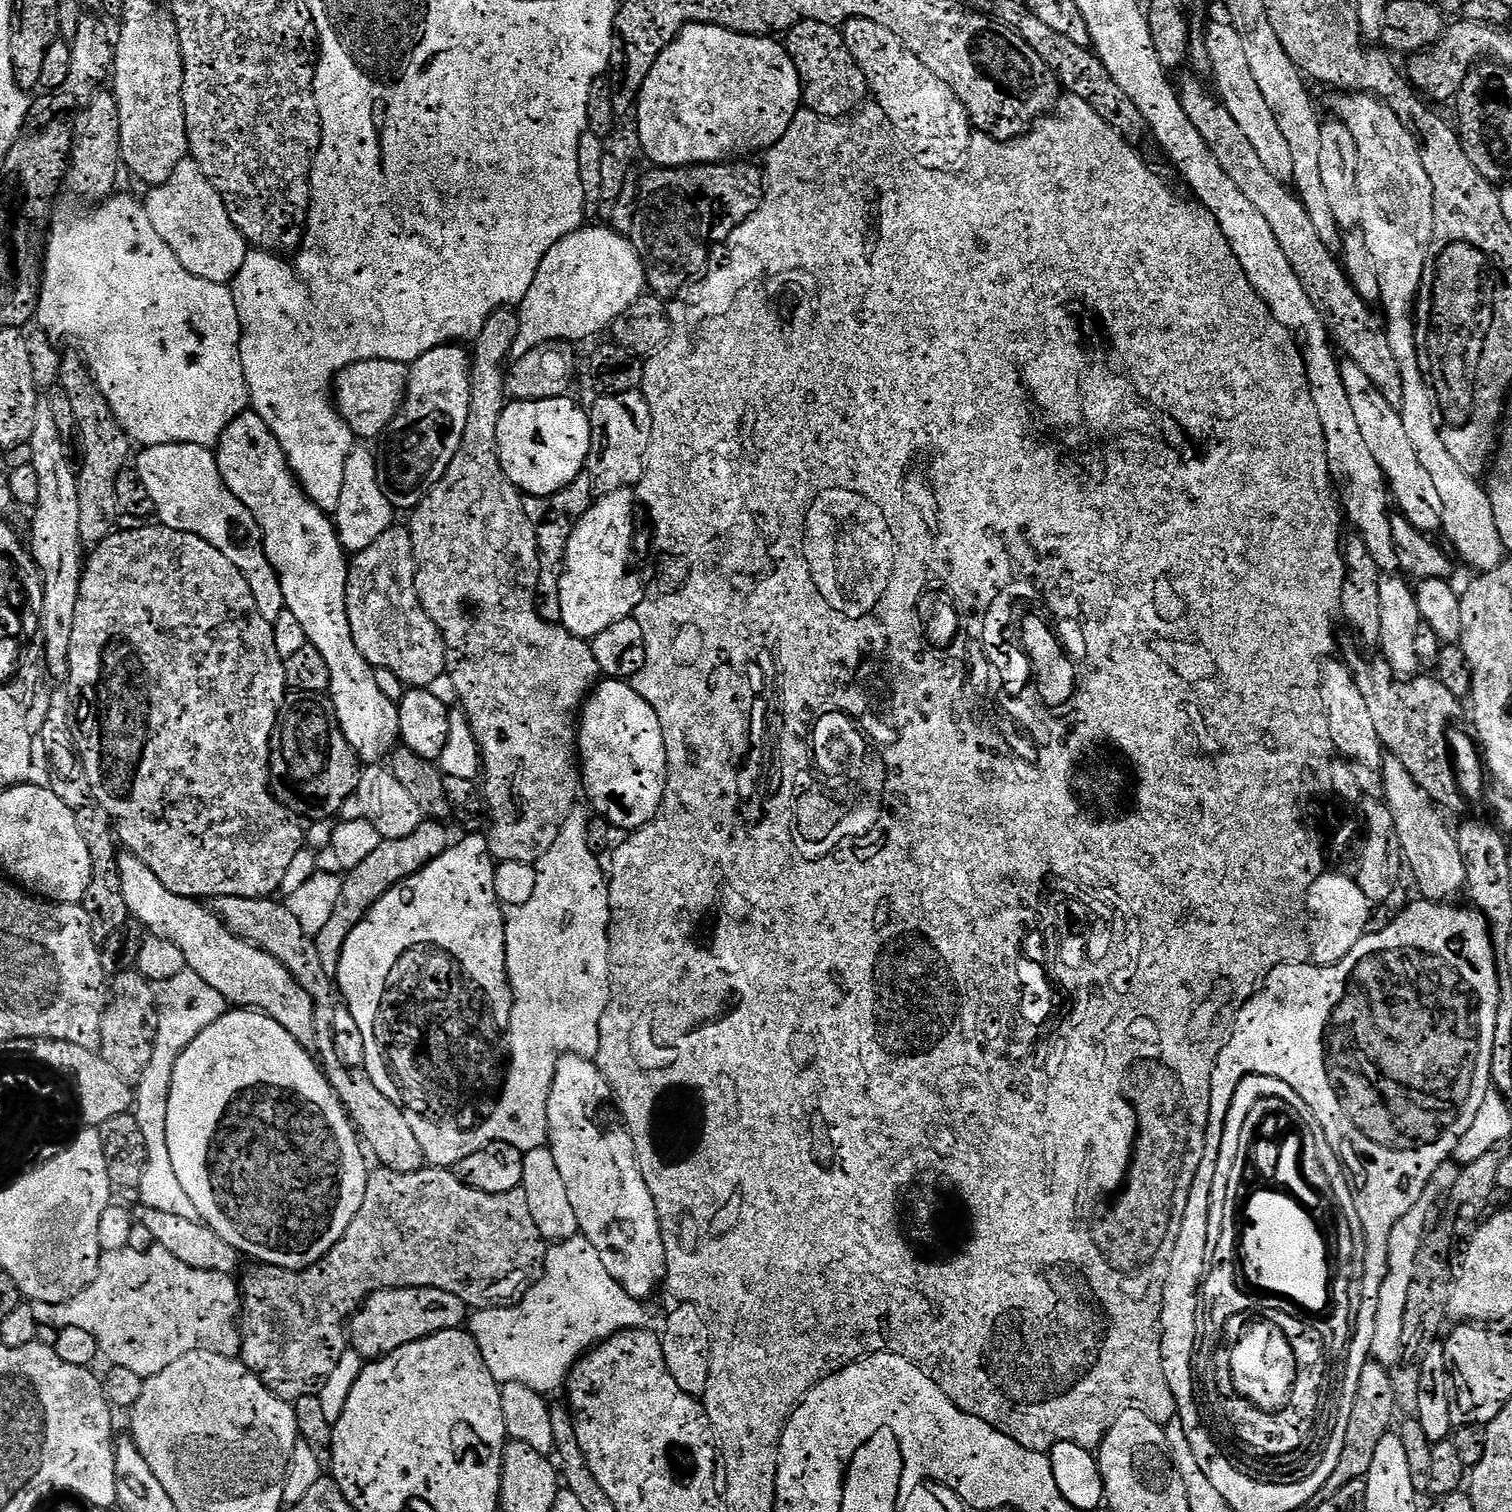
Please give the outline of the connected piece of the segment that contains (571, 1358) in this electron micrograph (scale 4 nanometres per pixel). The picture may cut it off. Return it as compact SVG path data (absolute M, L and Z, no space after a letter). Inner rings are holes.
M577 1234L549 1247L544 1256L542 1271L515 1303L506 1308L481 1308L473 1311L466 1328L471 1332L478 1350L482 1350L486 1370L490 1370L497 1384L521 1384L530 1386L530 1390L535 1392L549 1394L565 1387L569 1372L588 1349L595 1348L601 1341L608 1340L618 1332L641 1327L645 1323L644 1307L641 1301L626 1294L617 1280L610 1278L594 1246L590 1246L586 1237Z

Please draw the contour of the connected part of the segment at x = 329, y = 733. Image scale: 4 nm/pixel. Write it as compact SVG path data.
M302 692L285 695L274 726L272 749L268 759L270 787L276 801L286 805L295 816L299 816L305 821L331 820L339 813L345 800L356 795L361 771L362 765L355 750L350 746L350 742L346 742L346 738L342 734L331 703L327 699L313 698Z

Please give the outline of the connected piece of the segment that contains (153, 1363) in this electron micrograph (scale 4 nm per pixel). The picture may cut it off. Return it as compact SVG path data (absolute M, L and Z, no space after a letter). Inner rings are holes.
M159 1246L146 1250L145 1253L138 1253L130 1248L122 1250L114 1250L113 1252L105 1252L100 1257L100 1265L98 1266L98 1274L94 1278L94 1282L90 1282L90 1286L86 1286L86 1290L82 1290L82 1294L78 1294L74 1298L70 1298L64 1304L51 1304L50 1302L33 1301L31 1310L33 1311L34 1320L38 1322L41 1329L59 1330L75 1326L78 1330L86 1330L86 1334L91 1334L94 1342L98 1342L100 1347L100 1356L108 1359L109 1365L117 1368L125 1368L126 1370L134 1370L134 1374L142 1377L153 1376L162 1370L166 1370L166 1366L170 1366L170 1362L178 1362L178 1358L182 1358L182 1354L190 1354L198 1350L206 1350L210 1354L222 1354L223 1356L239 1357L240 1355L240 1289L237 1281L227 1272L207 1272L206 1270L194 1270L190 1266L186 1266L184 1262L178 1262L178 1258L174 1258L174 1254L170 1254L170 1250Z

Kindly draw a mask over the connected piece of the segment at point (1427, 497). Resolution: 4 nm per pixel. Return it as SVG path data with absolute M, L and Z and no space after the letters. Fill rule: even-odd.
M1340 360L1342 382L1346 386L1346 398L1350 398L1354 415L1358 421L1358 431L1362 433L1368 448L1374 453L1378 466L1382 466L1382 474L1388 479L1391 499L1398 507L1399 515L1407 518L1419 532L1436 534L1443 529L1444 511L1442 497L1430 478L1429 472L1418 462L1418 454L1410 438L1406 435L1406 426L1402 426L1399 408L1390 406L1382 394L1378 394L1378 386L1370 382L1370 378L1353 360Z

